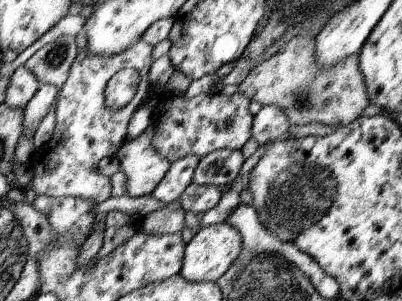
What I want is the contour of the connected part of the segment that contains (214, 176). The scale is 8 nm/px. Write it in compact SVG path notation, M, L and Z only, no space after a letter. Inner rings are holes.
M221 149L208 153L198 162L192 182L198 185L215 185L225 188L240 173L244 155L242 150Z

